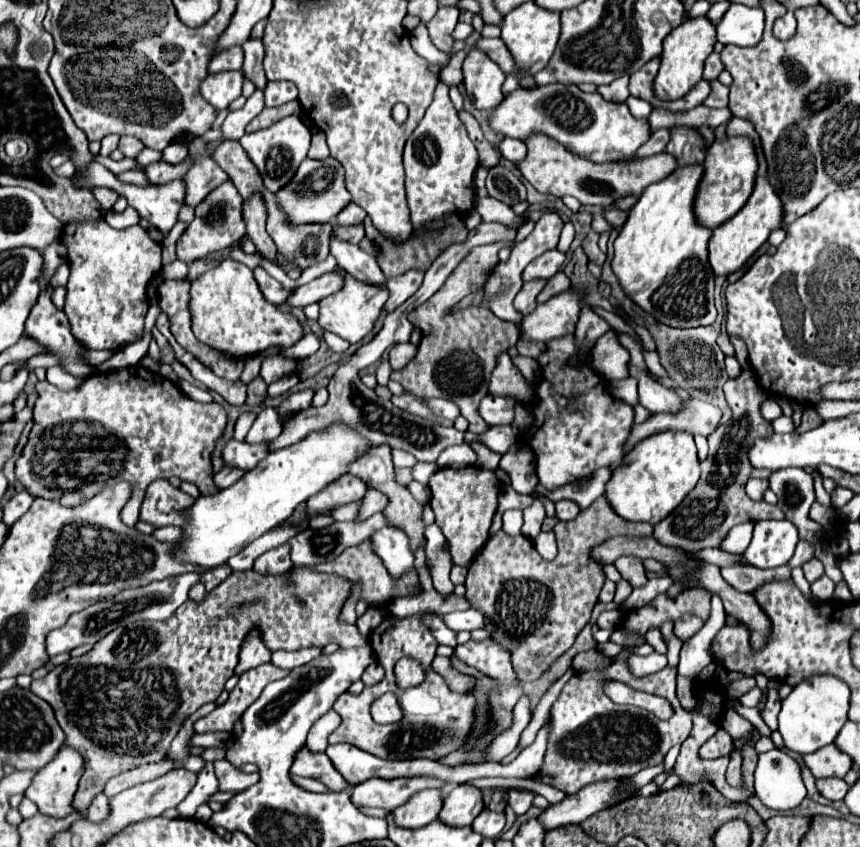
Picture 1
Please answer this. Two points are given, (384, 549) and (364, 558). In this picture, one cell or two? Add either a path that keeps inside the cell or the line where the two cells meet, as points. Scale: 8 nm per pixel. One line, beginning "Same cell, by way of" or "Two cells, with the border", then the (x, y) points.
Two cells, with the border (369, 540), (371, 541), (373, 552), (383, 561), (386, 571), (393, 578), (401, 578), (403, 574), (410, 572), (413, 568)

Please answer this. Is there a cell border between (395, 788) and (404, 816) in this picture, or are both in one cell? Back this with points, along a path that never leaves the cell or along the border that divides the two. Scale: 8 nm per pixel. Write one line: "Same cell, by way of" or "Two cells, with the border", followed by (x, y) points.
Two cells, with the border (392, 812), (400, 807), (400, 805), (403, 805), (414, 793), (422, 791), (422, 789), (431, 789), (433, 787), (444, 789)

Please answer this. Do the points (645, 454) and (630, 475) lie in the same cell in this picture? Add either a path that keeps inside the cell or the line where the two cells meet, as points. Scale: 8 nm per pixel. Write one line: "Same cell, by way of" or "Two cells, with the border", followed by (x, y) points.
Same cell, by way of (639, 465)

